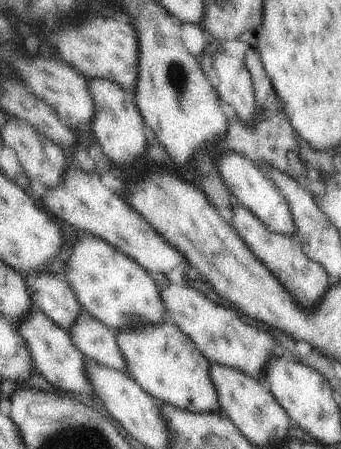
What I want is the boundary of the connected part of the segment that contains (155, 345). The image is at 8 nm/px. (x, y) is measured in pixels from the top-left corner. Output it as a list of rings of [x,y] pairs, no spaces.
[[[162,321],[156,325],[132,327],[116,331],[116,343],[126,359],[126,374],[148,395],[161,399],[190,413],[220,412],[216,387],[210,379],[210,363],[196,349],[189,337],[186,337],[175,323]]]

